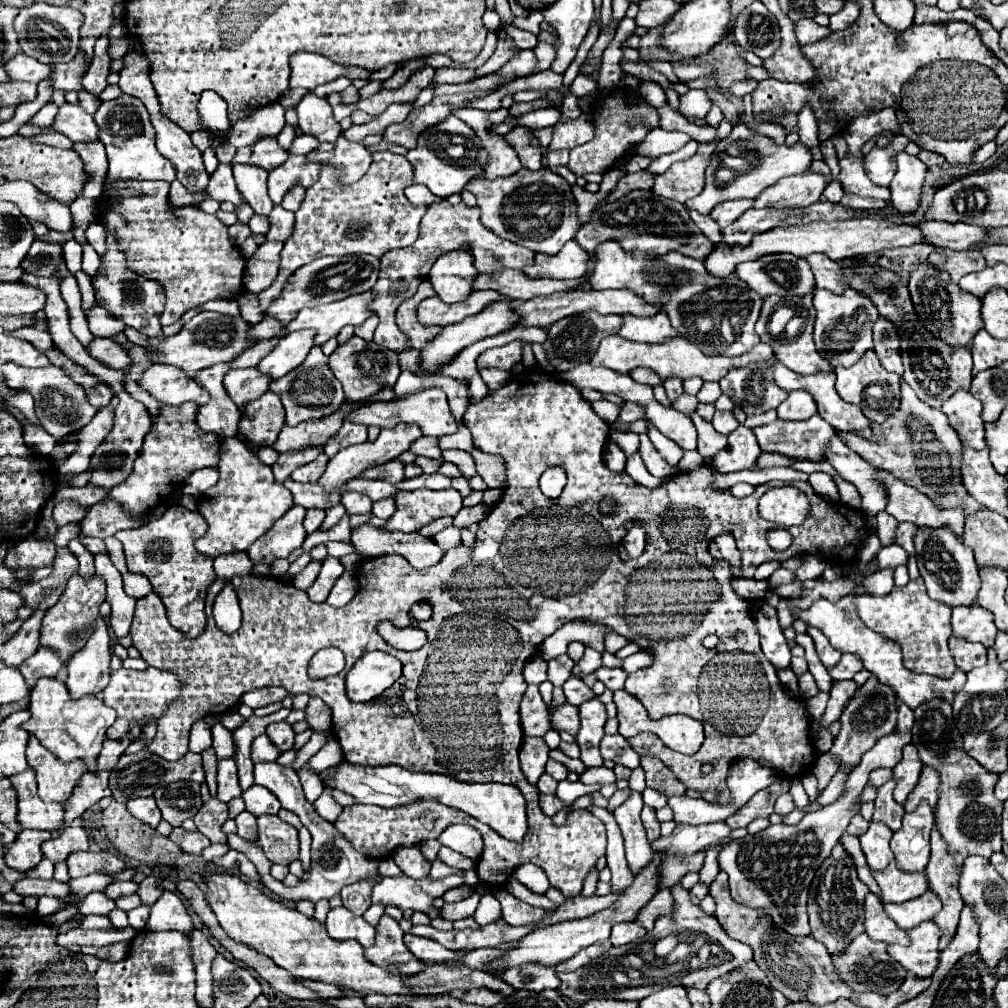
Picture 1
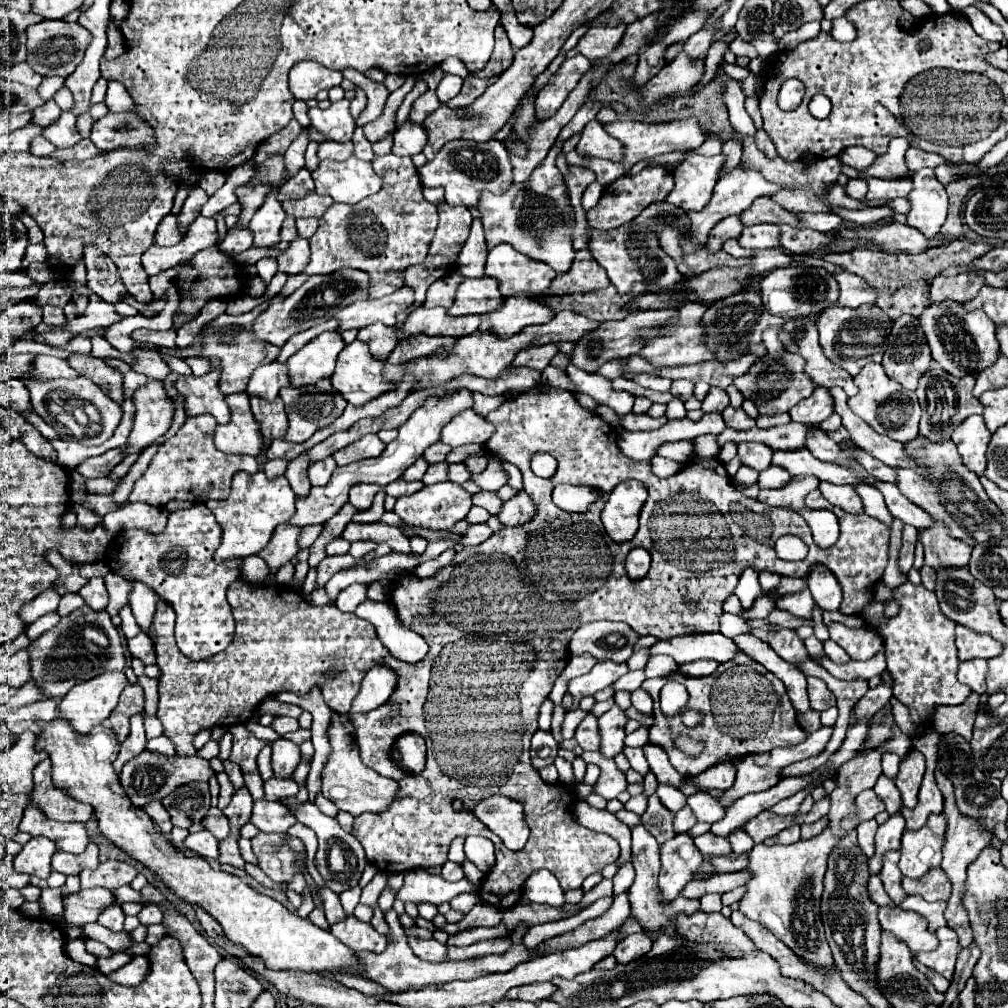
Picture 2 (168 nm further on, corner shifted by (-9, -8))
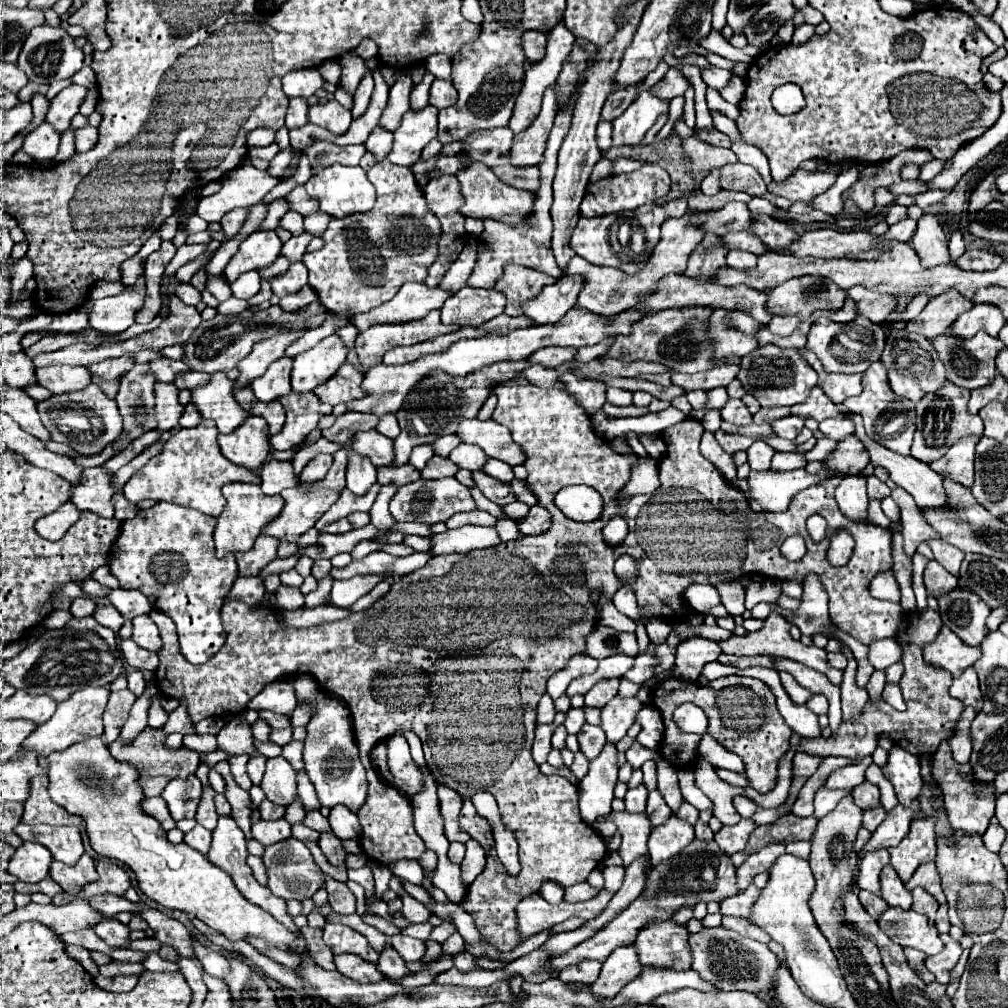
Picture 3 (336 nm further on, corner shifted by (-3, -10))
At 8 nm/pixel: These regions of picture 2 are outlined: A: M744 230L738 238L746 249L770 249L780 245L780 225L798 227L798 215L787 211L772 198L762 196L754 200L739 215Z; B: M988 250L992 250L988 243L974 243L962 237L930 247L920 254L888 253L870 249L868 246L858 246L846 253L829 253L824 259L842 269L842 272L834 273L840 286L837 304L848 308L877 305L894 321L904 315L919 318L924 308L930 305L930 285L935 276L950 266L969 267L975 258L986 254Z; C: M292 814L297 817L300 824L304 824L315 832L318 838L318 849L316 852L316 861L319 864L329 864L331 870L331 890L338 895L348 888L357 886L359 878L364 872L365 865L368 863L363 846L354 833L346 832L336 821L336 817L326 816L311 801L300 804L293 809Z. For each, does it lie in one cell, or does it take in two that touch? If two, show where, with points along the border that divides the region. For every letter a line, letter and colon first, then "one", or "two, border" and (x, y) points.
A: two, border (779, 225), (777, 223), (763, 222), (744, 227)
B: two, border (842, 271), (850, 271), (862, 277), (875, 291), (877, 295), (876, 304)
C: one

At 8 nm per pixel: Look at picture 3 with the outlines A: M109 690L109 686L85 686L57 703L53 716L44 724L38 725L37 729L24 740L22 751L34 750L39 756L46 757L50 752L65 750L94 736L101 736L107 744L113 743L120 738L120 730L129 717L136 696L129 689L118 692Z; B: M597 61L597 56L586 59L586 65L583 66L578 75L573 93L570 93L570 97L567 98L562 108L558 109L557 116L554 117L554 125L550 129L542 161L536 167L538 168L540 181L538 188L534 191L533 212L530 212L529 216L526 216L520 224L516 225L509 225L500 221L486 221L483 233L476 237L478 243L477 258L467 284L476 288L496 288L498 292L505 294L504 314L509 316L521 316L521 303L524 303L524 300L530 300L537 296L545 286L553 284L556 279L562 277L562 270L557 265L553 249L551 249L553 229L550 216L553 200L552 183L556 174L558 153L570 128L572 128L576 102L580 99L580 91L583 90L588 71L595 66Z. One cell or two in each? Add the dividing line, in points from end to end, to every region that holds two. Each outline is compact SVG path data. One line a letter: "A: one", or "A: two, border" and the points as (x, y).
A: two, border (110, 692), (101, 717), (103, 723), (101, 736)
B: two, border (555, 279), (532, 267), (512, 262), (502, 269), (494, 287)

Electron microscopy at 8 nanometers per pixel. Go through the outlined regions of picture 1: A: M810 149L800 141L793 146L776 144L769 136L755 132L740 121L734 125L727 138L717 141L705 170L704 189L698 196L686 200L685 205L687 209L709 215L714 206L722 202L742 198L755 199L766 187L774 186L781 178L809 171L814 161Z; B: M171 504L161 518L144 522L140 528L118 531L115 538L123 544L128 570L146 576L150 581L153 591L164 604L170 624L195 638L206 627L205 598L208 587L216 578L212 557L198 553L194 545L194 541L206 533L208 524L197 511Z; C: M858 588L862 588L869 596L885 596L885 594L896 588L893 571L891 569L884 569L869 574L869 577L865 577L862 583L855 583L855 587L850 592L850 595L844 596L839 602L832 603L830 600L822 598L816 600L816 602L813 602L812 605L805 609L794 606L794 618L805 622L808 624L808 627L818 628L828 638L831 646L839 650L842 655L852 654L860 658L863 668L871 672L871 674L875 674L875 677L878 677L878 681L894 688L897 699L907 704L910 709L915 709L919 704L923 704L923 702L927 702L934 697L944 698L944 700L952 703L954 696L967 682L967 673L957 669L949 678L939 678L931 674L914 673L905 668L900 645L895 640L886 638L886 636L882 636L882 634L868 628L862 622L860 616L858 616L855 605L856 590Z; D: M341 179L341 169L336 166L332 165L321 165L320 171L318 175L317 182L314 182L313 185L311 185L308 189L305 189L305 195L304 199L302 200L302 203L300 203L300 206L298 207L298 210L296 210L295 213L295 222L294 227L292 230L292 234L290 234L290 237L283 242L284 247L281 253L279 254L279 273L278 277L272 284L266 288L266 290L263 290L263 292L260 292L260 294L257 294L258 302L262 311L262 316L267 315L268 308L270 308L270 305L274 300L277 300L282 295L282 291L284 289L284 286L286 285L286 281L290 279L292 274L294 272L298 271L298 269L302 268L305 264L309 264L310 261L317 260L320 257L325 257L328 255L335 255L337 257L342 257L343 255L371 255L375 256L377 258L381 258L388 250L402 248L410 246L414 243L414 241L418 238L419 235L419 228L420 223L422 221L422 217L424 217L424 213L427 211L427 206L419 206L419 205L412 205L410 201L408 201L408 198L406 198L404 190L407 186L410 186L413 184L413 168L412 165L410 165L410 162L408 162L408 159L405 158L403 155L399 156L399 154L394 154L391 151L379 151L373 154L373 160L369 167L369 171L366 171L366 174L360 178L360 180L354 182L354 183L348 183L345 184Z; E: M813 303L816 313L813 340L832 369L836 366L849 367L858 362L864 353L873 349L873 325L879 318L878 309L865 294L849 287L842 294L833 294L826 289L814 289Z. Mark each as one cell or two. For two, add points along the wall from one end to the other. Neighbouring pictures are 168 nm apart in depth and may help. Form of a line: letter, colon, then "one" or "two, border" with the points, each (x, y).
A: one
B: one
C: one
D: one
E: one

